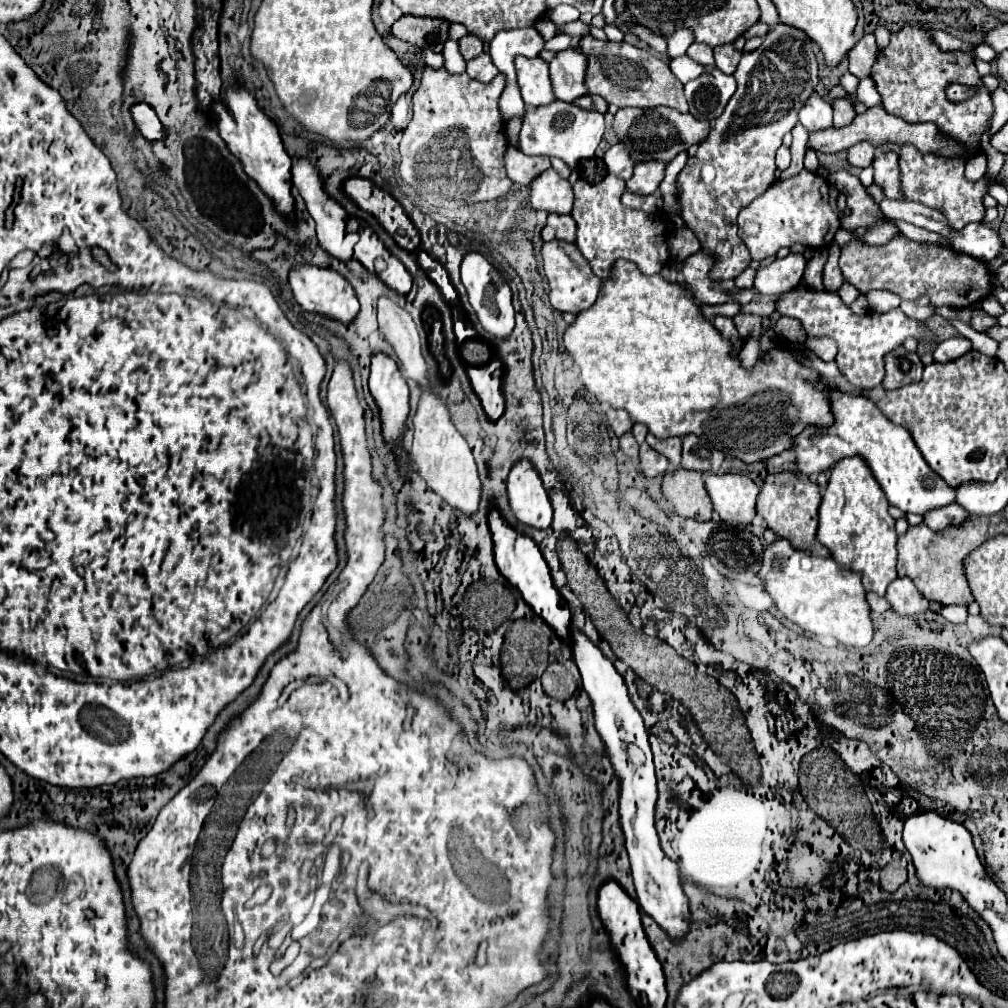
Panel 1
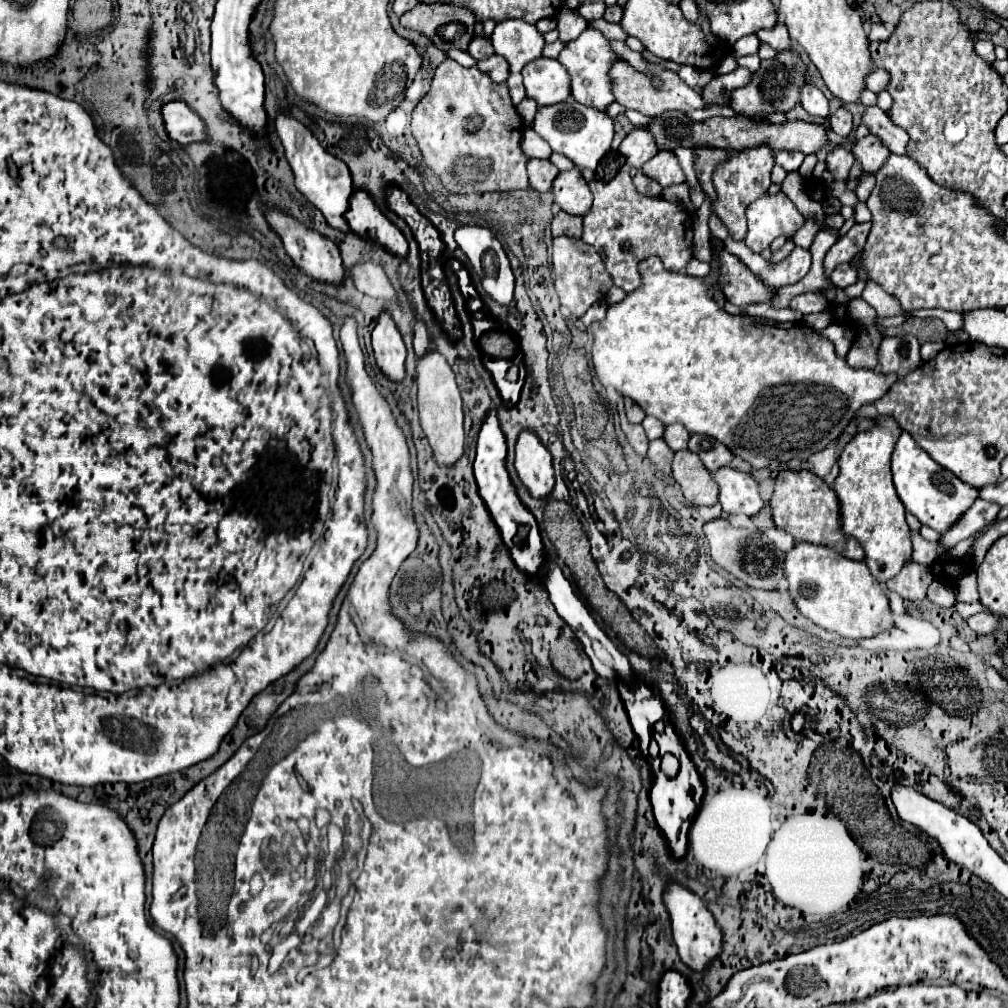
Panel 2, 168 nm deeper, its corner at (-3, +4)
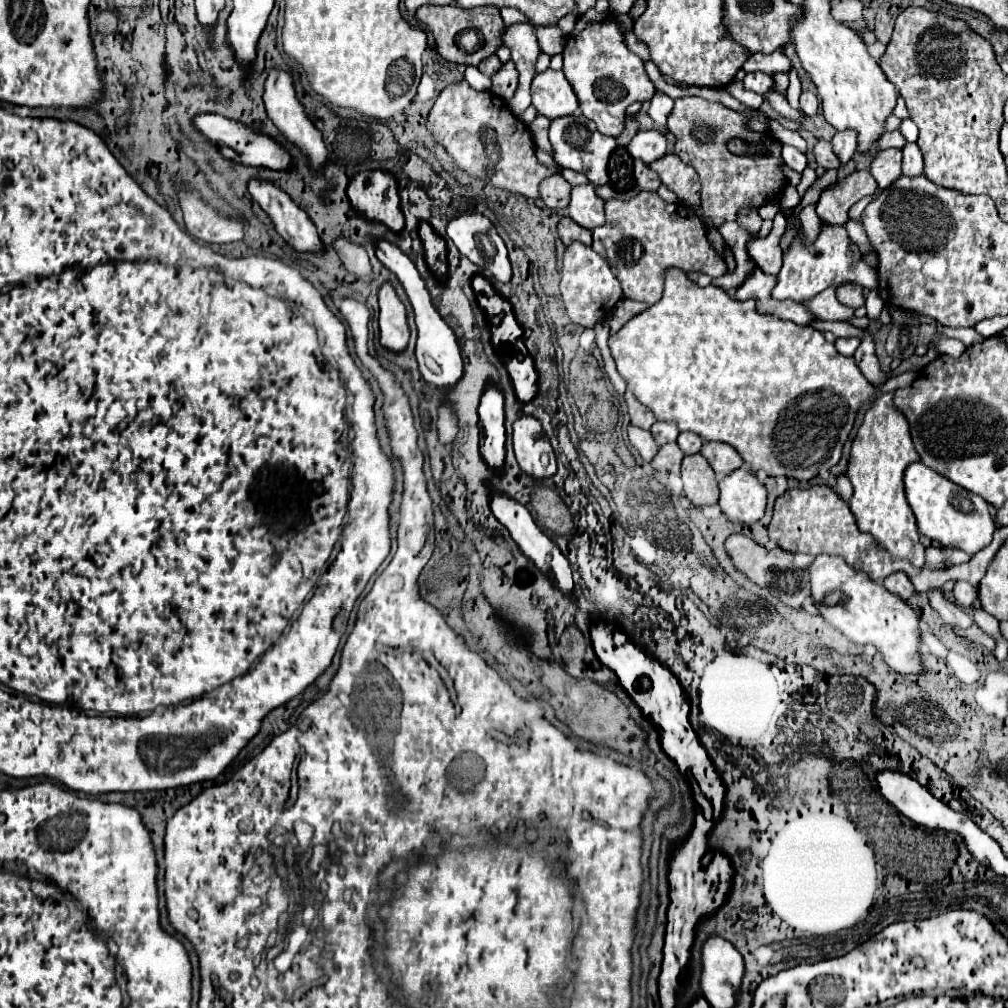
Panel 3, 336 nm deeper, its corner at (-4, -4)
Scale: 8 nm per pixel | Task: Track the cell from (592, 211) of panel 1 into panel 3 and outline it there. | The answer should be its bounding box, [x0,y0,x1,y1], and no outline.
[593,192,727,304]

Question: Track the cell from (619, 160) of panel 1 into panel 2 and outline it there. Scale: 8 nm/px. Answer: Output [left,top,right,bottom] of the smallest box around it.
[618,128,658,168]

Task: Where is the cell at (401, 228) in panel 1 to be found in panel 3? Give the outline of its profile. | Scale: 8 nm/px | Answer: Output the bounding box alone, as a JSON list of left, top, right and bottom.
[419,222,447,278]

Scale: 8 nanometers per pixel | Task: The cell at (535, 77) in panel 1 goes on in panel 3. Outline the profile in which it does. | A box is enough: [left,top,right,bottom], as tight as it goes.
[531,68,579,120]

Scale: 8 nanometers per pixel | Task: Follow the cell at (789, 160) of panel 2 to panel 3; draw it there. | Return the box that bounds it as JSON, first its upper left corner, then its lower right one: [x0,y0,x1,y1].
[783,146,807,172]

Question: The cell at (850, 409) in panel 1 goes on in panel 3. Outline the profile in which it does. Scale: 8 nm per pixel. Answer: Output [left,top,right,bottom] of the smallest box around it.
[905,462,995,556]

